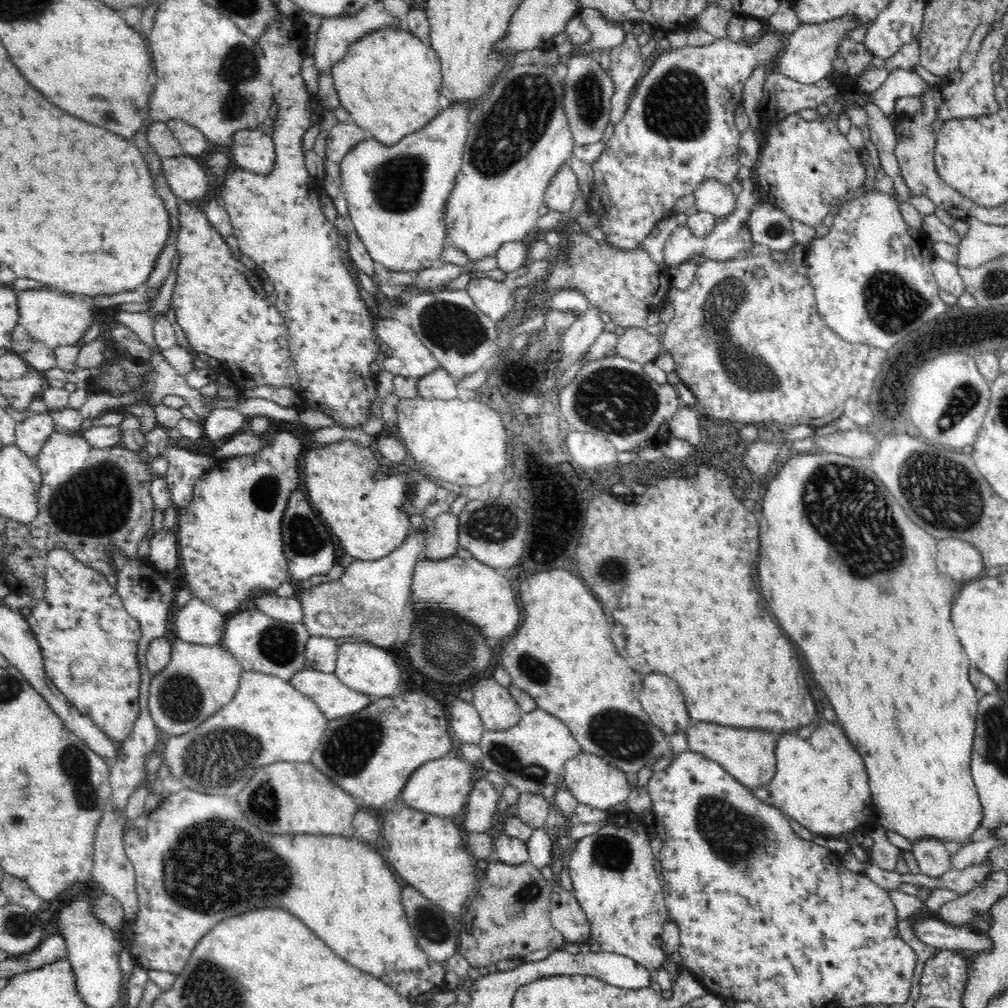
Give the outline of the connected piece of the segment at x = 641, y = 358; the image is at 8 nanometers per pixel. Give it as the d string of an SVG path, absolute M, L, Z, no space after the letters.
M625 327L625 333L618 338L614 353L632 362L644 365L653 362L660 356L661 341L656 335L646 331L646 328Z

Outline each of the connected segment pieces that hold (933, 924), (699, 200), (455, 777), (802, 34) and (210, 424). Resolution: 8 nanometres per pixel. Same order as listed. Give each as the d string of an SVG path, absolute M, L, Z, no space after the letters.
M916 920L913 924L914 933L920 941L934 947L938 952L949 950L961 954L978 954L993 950L993 941L983 934L978 927L970 925L954 926L943 920Z
M704 178L704 182L694 190L692 196L695 199L695 205L698 211L709 212L713 214L718 220L725 219L730 216L737 206L737 197L728 184L722 184L715 178Z
M452 752L442 758L430 760L416 768L408 778L400 799L405 806L428 814L450 817L462 812L467 803L470 791L473 789L474 766L466 761L461 755L452 755Z
M842 16L842 18L826 20L822 24L800 22L800 26L792 32L792 36L786 38L784 50L778 56L776 71L802 84L814 84L822 78L829 77L830 70L833 68L831 63L838 54L837 48L840 42L846 39L846 34L857 26L855 16Z
M218 408L211 410L204 422L204 436L213 440L230 439L238 432L244 432L246 417L238 413L235 408Z

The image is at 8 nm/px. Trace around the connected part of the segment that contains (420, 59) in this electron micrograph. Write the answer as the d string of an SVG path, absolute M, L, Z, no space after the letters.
M403 25L398 28L382 28L362 36L358 42L350 44L345 58L340 63L334 64L330 73L340 104L348 111L350 121L368 130L370 136L378 142L386 146L394 146L404 136L424 128L442 110L440 65L439 56L435 50L422 43Z

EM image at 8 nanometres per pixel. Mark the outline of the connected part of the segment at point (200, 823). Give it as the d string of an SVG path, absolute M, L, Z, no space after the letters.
M186 787L180 790L180 792L163 790L161 793L162 800L160 804L148 814L148 821L145 826L146 838L144 837L142 840L144 850L128 850L127 854L135 871L136 893L139 903L137 916L131 922L135 924L134 935L130 937L136 964L146 968L146 970L162 970L162 972L170 972L174 975L180 974L185 969L186 962L188 962L190 954L194 952L196 945L213 930L212 928L218 922L226 920L228 916L244 914L248 910L274 906L274 908L284 908L290 914L298 916L320 940L348 964L376 977L378 980L384 981L388 986L394 988L396 992L416 1001L416 1003L420 1003L420 1005L426 1006L434 998L434 994L446 990L447 970L442 967L441 963L431 961L423 951L419 941L414 937L412 927L410 927L408 917L406 917L406 911L404 911L401 886L396 882L394 874L390 872L390 868L386 865L382 855L376 853L376 850L370 846L370 843L358 836L344 837L338 834L334 834L334 836L316 836L315 834L278 834L278 836L268 836L262 830L258 830L252 824L248 824L248 820L242 816L242 812L238 808L237 799L233 795L221 794L219 792L203 793Z

